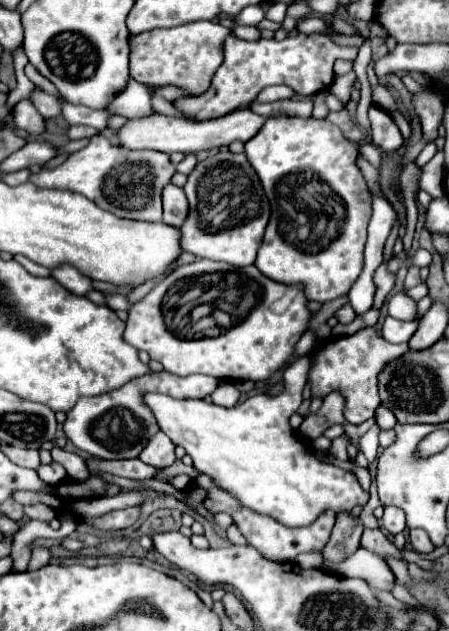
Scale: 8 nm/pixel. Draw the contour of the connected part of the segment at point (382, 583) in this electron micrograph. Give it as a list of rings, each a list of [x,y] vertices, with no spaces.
[[[359,547],[351,557],[339,563],[323,561],[323,567],[339,573],[343,577],[359,577],[371,585],[371,589],[381,589],[381,591],[391,591],[395,585],[395,575],[389,569],[389,565],[375,553]]]

